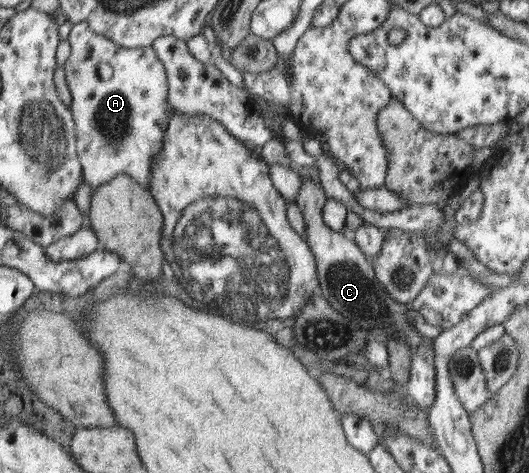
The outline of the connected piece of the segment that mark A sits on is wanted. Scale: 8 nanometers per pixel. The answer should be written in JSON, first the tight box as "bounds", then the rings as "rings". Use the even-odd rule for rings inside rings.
{"bounds":[63,21,171,191],"rings":[[[86,21],[73,25],[68,41],[71,53],[63,66],[72,92],[69,108],[76,124],[76,149],[83,165],[84,180],[91,191],[97,191],[101,185],[111,183],[111,179],[115,179],[117,175],[129,175],[131,179],[150,189],[152,165],[161,155],[171,117],[167,68],[152,46],[126,49],[93,31]]]}

